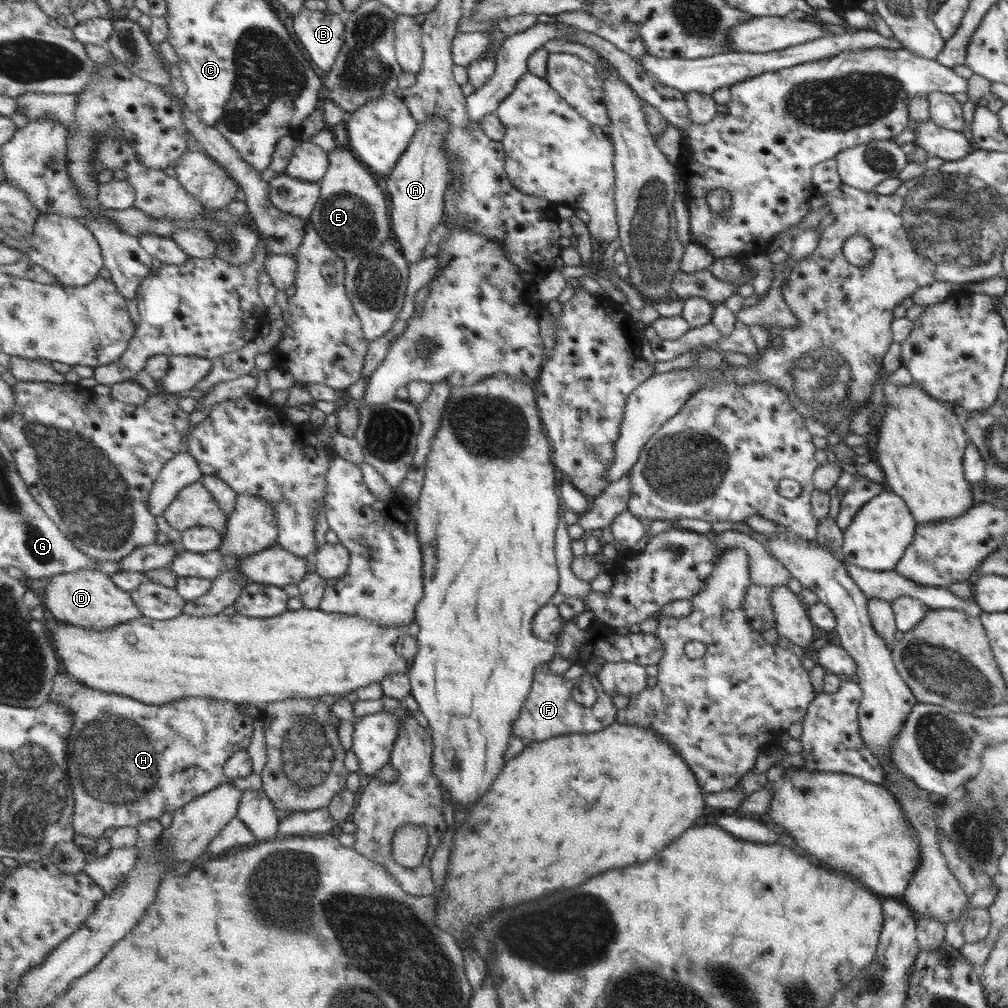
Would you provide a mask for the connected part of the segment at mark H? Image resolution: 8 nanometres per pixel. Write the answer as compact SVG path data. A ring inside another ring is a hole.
M60 672L58 676L56 676L51 701L65 705L74 712L74 728L72 728L72 734L68 736L67 755L68 772L74 778L72 785L76 798L74 829L76 833L90 837L93 840L101 838L103 834L105 834L105 830L111 828L111 826L117 829L126 826L138 827L147 819L157 820L159 816L163 816L163 814L167 814L167 812L172 814L175 810L185 807L186 804L199 798L199 796L206 795L207 792L213 791L214 788L230 782L231 780L226 776L227 761L235 752L247 750L247 748L251 746L253 730L255 730L254 718L241 712L238 709L238 704L229 700L191 696L181 700L174 700L174 702L165 705L145 704L143 701L135 700L135 697L129 698L129 696L123 696L119 693L103 692L87 687L65 672Z

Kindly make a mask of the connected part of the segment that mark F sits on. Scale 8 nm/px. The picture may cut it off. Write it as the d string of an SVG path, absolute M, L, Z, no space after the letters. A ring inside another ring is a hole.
M547 663L539 666L534 674L531 694L527 697L520 717L513 723L514 736L518 736L525 745L529 745L563 734L599 732L615 723L618 709L613 704L613 696L604 691L596 675L590 673L587 678L598 693L596 702L591 707L578 704L573 700L573 696L570 696L570 690L575 688L579 680L569 680L563 678L563 675L554 674Z

